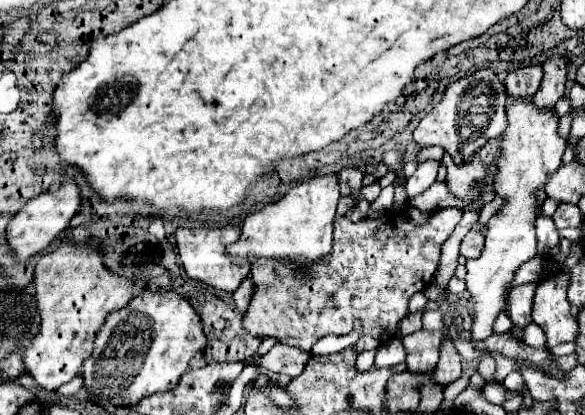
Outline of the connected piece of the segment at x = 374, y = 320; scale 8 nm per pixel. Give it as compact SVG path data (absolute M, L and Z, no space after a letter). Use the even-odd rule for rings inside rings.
M444 208L444 210L440 210L440 212L434 212L434 214L430 216L428 224L424 224L424 226L416 226L416 224L410 223L406 214L398 216L397 221L395 220L395 224L394 222L390 222L390 220L378 220L378 218L372 218L372 220L366 218L366 220L360 220L360 222L354 224L354 222L350 222L346 216L336 216L336 218L334 218L334 250L332 250L330 256L322 258L320 262L316 262L316 264L312 266L312 280L298 280L298 278L292 278L292 266L290 266L290 264L282 264L282 266L280 266L280 262L270 262L270 260L268 260L268 262L266 262L266 260L254 262L254 266L252 266L252 270L254 270L254 272L252 272L254 296L252 296L252 300L250 300L248 310L244 312L244 322L242 322L244 330L246 330L248 334L256 336L256 338L276 338L276 340L282 344L290 344L290 346L296 346L296 348L310 352L312 346L314 346L322 336L326 336L326 334L350 334L350 332L354 330L354 320L360 320L360 324L362 324L362 334L360 334L360 340L358 340L356 346L354 346L356 352L362 352L362 350L376 350L380 344L386 344L388 340L394 338L400 320L408 314L408 300L410 300L416 292L422 292L422 290L428 286L428 282L432 282L434 272L436 272L436 268L438 268L438 262L440 262L442 244L448 240L448 236L452 234L452 230L454 230L454 226L460 222L460 218L462 218L462 210L458 210L458 208Z

